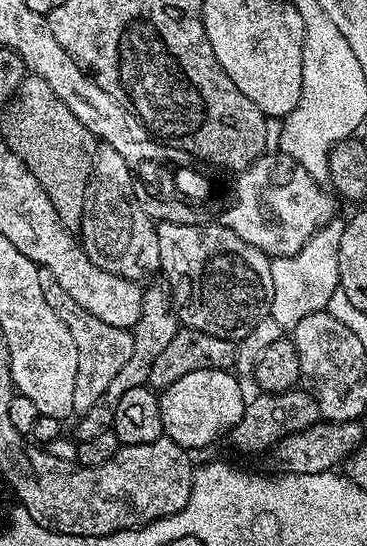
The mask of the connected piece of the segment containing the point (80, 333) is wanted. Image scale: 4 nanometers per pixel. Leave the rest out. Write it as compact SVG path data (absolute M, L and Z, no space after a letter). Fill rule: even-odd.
M41 271L40 281L46 302L50 302L58 318L66 322L74 338L74 346L78 346L78 382L74 386L72 411L76 414L86 413L90 406L94 406L94 402L98 402L98 398L102 398L106 386L110 386L110 381L117 376L118 370L122 370L122 366L130 362L130 354L134 354L134 338L129 329L106 326L106 322L94 318L94 314L82 310L82 306L78 306L78 302L74 302L74 298L70 298L70 294L66 294L66 290L58 286L58 282L54 282L50 273Z

